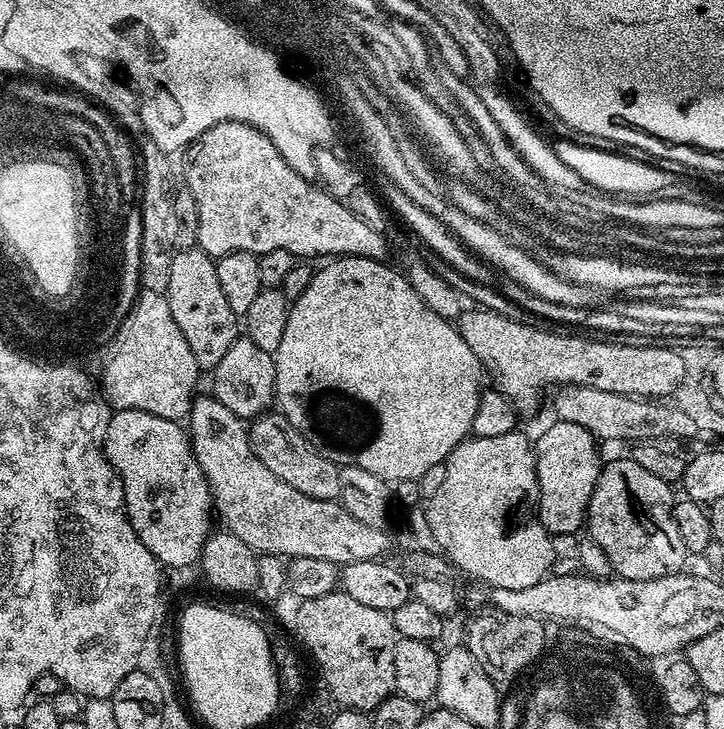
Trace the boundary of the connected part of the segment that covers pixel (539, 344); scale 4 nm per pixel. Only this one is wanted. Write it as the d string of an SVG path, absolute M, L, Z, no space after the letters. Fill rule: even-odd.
M473 306L469 309L468 312L463 312L459 316L458 319L458 327L460 333L462 334L462 338L466 342L466 346L470 346L470 350L474 350L474 354L478 357L481 362L481 365L486 369L487 375L488 372L490 375L496 379L495 387L502 393L506 399L512 403L512 407L516 409L517 413L521 417L524 416L532 416L536 411L540 408L540 395L543 394L544 388L548 388L551 384L553 386L561 386L568 384L577 384L578 386L584 387L596 387L598 390L610 391L614 394L618 395L626 395L632 397L641 397L641 398L668 398L666 396L670 395L672 391L675 390L676 387L679 386L680 383L684 380L684 371L686 371L686 365L684 363L684 357L678 351L675 352L675 347L672 346L657 346L652 342L624 342L628 344L611 344L611 339L608 338L592 338L596 340L587 340L587 335L584 334L576 334L580 336L563 336L563 331L560 330L552 330L556 332L548 332L549 329L547 327L536 328L530 322L514 322L510 318L502 318L502 314L498 314L497 312L491 312L490 310L486 310L485 308L479 306Z

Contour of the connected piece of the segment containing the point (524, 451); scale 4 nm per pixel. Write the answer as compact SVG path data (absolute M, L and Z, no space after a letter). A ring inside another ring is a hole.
M517 430L510 434L501 434L498 438L478 438L472 436L464 440L455 450L448 455L444 461L446 466L446 478L442 481L442 487L438 489L438 494L427 497L426 509L431 530L438 540L442 553L452 562L457 569L460 568L468 576L473 576L476 580L481 580L488 588L506 587L507 590L524 590L528 586L540 583L553 571L552 564L557 563L556 551L552 545L552 536L540 524L540 518L536 511L536 499L538 498L538 478L536 477L536 450L531 439L527 440Z

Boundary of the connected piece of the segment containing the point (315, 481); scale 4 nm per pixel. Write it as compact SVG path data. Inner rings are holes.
M269 410L251 421L248 428L248 441L257 458L273 474L278 474L286 486L294 486L294 490L302 490L310 498L339 501L340 483L338 474L341 465L323 456L316 447L285 418L278 410Z

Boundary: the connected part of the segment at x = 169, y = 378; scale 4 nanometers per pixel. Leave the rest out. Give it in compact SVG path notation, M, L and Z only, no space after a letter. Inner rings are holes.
M154 290L137 293L132 308L117 328L116 337L106 349L103 368L98 384L109 409L146 410L146 414L158 414L158 418L187 421L202 369L182 330L178 330L178 322L174 322L165 293Z

